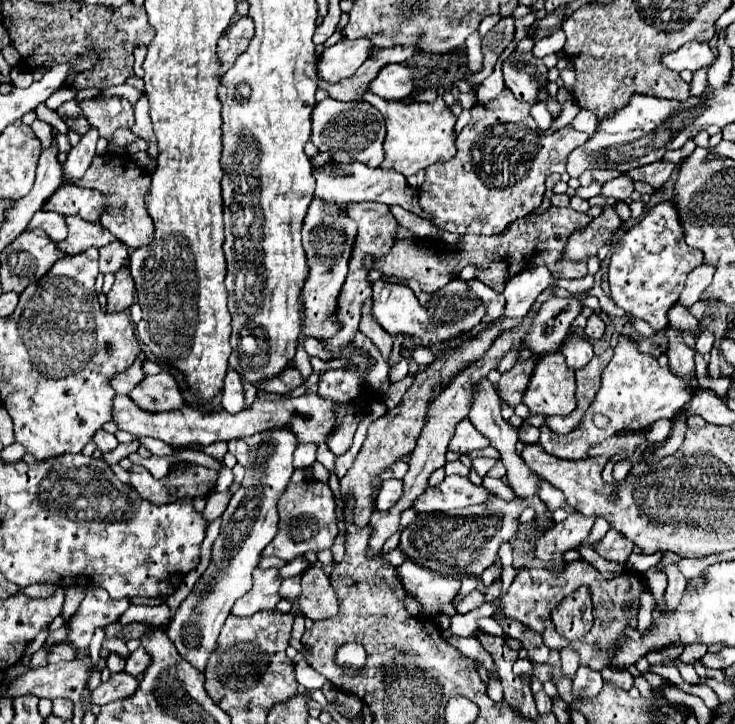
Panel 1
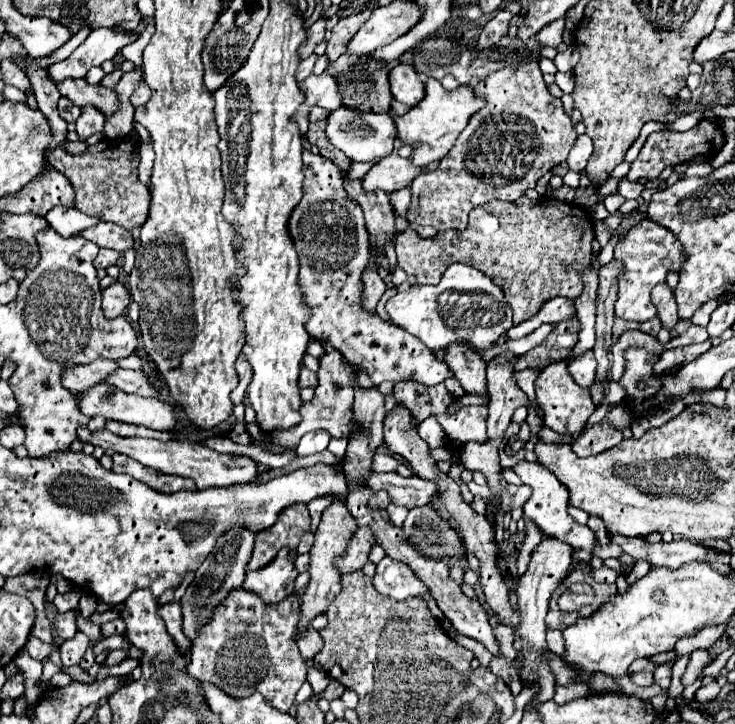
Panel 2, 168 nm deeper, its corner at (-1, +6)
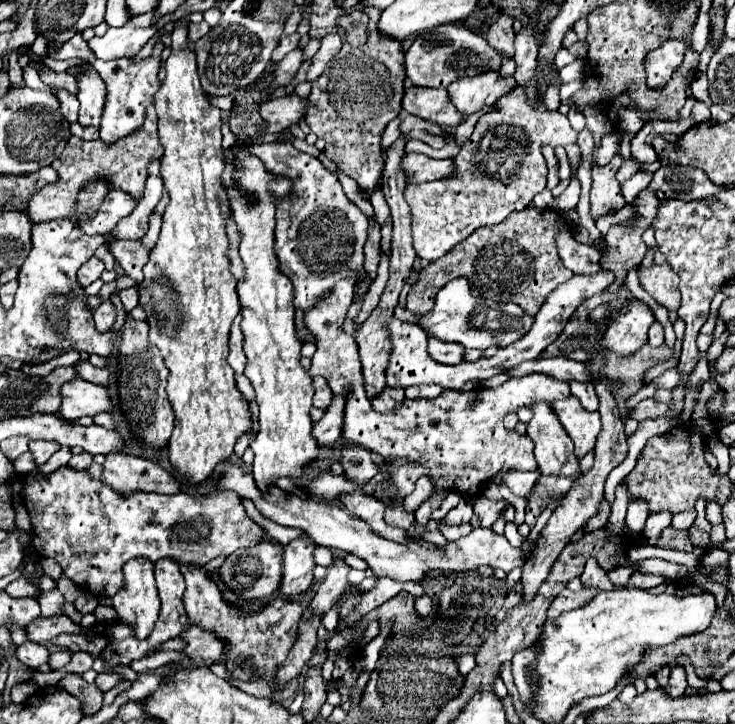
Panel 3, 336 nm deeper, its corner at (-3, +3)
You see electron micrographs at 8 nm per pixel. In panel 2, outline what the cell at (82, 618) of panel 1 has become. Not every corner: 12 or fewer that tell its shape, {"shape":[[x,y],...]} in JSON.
{"shape":[[80,609],[56,615],[54,629],[60,641],[78,633],[76,617]]}

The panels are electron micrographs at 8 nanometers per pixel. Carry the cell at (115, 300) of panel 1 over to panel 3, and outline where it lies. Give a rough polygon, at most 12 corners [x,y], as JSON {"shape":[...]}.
{"shape":[[110,300],[94,312],[98,332],[114,326],[116,308]]}

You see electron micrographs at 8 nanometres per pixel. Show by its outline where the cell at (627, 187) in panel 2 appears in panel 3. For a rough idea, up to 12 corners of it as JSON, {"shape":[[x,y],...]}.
{"shape":[[662,166],[660,200],[706,200],[718,186],[696,166]]}

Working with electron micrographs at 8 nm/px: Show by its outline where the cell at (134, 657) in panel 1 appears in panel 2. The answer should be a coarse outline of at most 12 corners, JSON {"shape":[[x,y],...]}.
{"shape":[[124,659],[114,667],[100,667],[96,679],[128,675],[140,665],[138,659]]}

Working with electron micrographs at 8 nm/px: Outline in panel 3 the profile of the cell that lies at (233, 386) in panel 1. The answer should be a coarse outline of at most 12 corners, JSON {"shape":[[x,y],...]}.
{"shape":[[242,314],[230,326],[228,364],[236,374],[246,368],[244,338],[240,330]]}

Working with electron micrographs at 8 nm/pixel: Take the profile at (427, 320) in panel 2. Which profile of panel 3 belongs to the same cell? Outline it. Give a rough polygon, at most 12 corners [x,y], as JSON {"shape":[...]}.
{"shape":[[466,278],[436,294],[420,326],[464,348],[504,348],[534,318],[474,298]]}

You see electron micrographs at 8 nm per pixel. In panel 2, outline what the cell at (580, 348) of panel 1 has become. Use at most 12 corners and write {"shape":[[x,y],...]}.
{"shape":[[594,351],[574,357],[568,371],[580,387],[590,387],[596,375]]}

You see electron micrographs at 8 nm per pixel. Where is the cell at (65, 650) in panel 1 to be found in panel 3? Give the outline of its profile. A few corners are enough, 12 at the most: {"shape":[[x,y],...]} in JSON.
{"shape":[[24,642],[16,656],[30,668],[48,662],[42,644]]}

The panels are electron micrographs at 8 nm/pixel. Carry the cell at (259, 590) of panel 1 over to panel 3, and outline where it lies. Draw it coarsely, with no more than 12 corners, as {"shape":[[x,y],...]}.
{"shape":[[304,534],[284,546],[284,596],[314,580],[316,542]]}

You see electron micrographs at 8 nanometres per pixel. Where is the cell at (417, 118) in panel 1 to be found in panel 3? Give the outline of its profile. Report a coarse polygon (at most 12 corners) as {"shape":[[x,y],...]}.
{"shape":[[500,70],[464,76],[448,86],[464,116],[498,102],[516,82]]}

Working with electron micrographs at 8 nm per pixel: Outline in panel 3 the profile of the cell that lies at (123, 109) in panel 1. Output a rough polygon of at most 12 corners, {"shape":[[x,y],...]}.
{"shape":[[36,60],[28,66],[38,70],[46,86],[64,88],[78,94],[78,80],[68,72],[40,66]]}

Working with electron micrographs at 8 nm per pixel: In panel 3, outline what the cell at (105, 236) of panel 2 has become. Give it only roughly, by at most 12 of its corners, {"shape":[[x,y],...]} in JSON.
{"shape":[[112,240],[110,250],[136,284],[150,250],[136,240]]}

